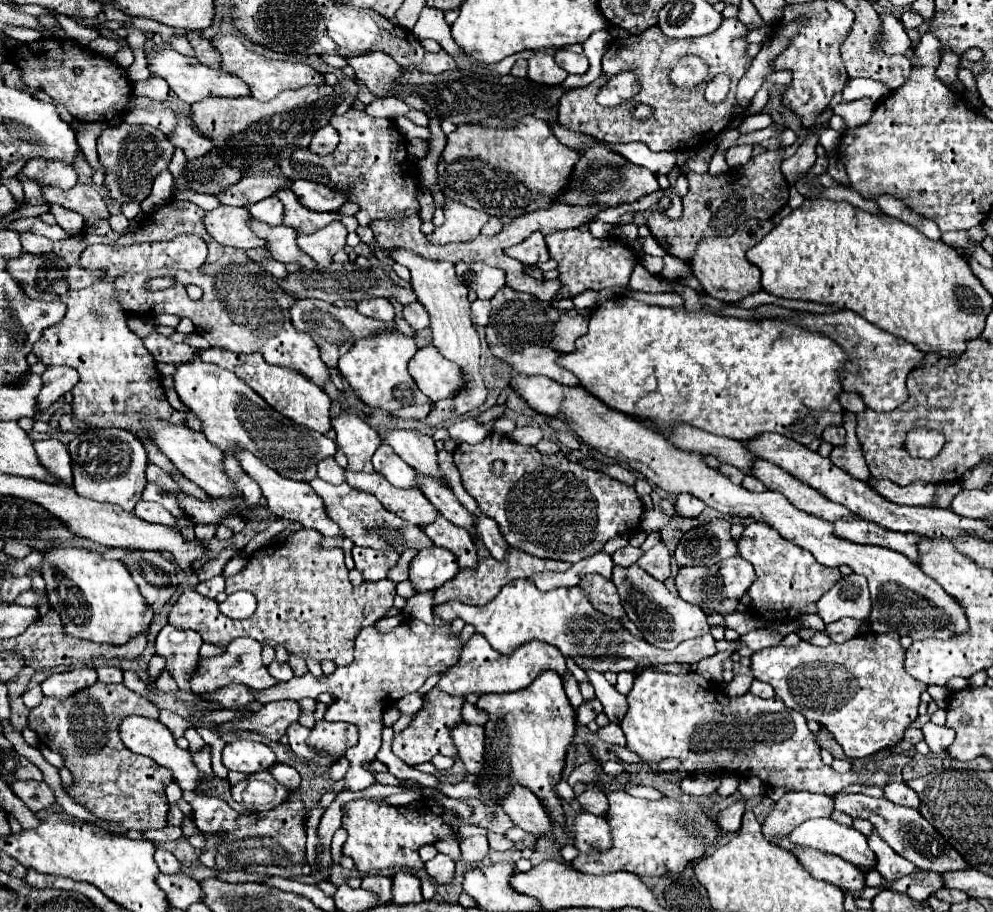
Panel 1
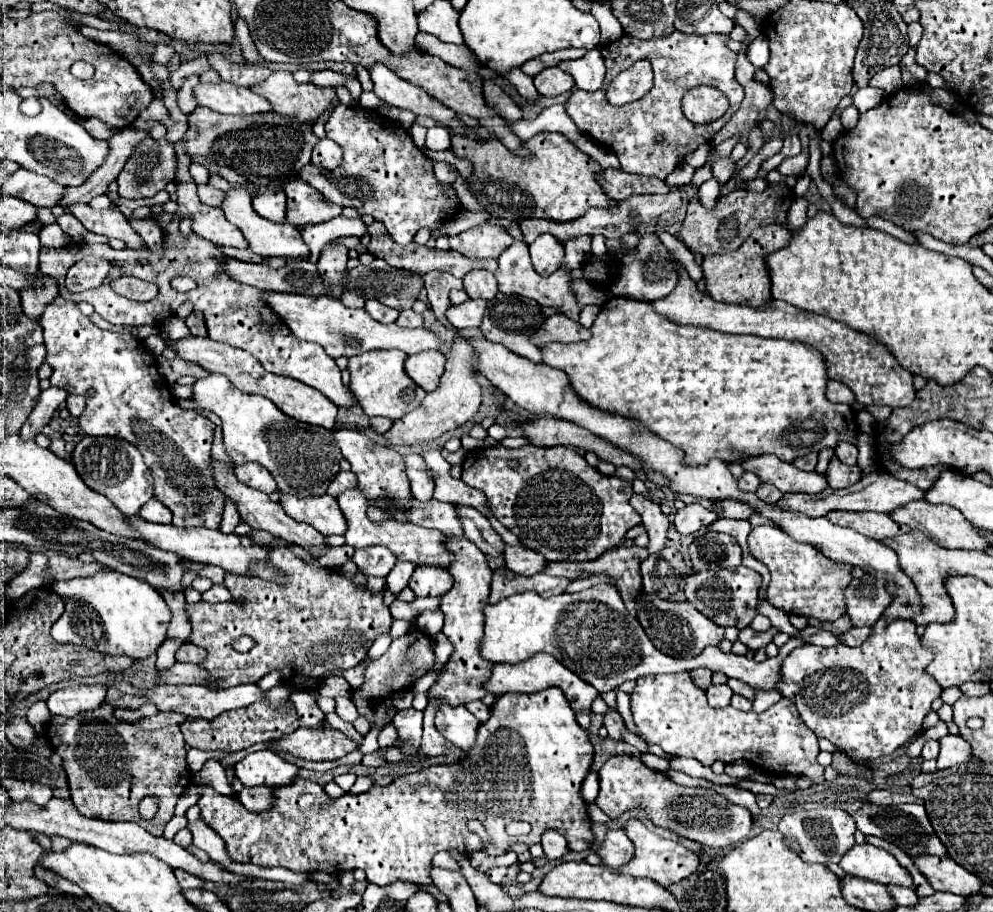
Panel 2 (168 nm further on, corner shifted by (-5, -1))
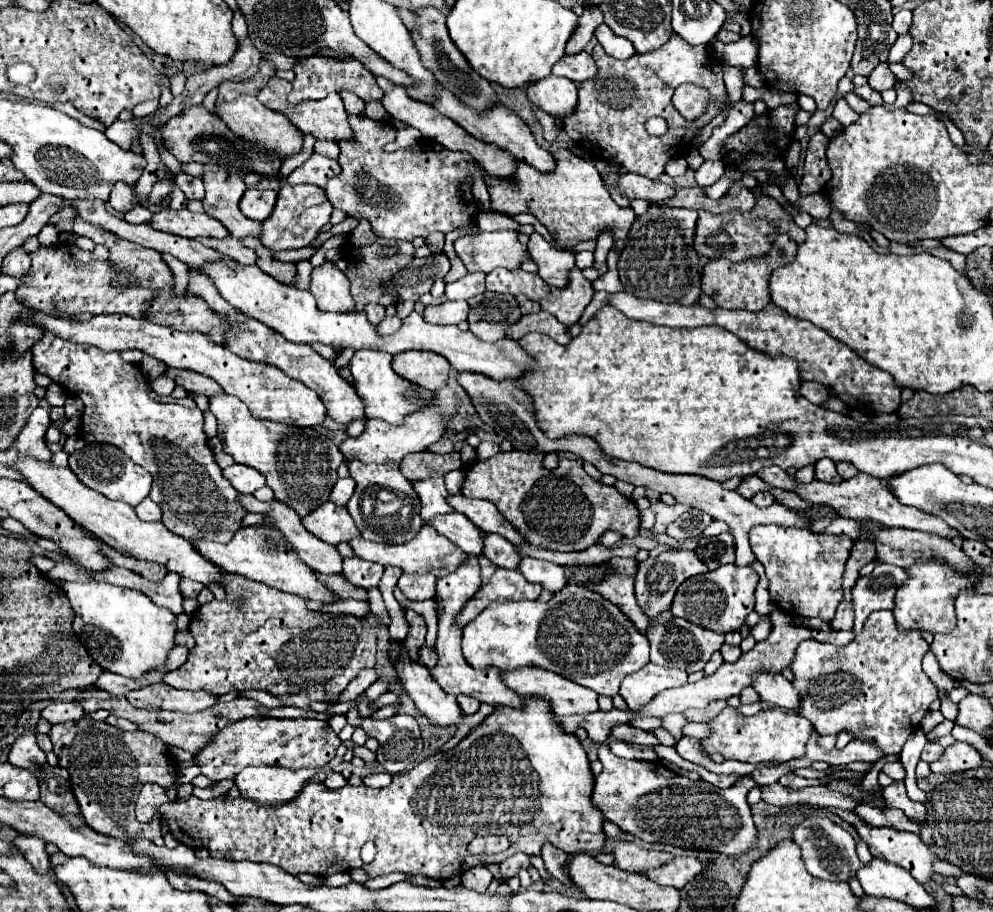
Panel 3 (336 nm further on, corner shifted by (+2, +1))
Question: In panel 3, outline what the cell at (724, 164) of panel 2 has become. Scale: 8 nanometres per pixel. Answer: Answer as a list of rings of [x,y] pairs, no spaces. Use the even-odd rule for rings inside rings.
[[[704,161],[702,167],[696,171],[696,181],[700,187],[708,187],[716,183],[724,175],[724,163],[722,161]]]

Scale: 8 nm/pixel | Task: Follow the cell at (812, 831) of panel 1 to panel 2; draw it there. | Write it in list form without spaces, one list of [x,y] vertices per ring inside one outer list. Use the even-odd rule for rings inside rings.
[[[855,845],[841,859],[841,869],[851,875],[863,877],[867,881],[883,883],[883,885],[901,885],[913,889],[911,873],[897,863],[897,859],[875,845]]]

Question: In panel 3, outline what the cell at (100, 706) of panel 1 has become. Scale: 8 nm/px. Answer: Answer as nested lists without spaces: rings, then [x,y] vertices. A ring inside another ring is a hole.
[[[90,717],[52,725],[50,739],[54,743],[54,753],[58,755],[58,765],[70,773],[72,793],[88,827],[112,837],[140,835],[150,841],[160,837],[160,817],[140,823],[134,817],[134,803],[144,783],[156,783],[164,789],[170,789],[176,783],[178,769],[162,739],[146,731],[120,731],[118,727]]]

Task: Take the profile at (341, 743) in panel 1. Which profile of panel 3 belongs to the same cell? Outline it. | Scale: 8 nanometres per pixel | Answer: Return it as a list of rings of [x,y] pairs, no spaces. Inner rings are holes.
[[[252,717],[242,719],[232,727],[224,727],[224,731],[220,731],[220,735],[216,735],[216,739],[194,757],[194,761],[200,765],[202,775],[212,781],[222,781],[234,779],[248,765],[282,765],[288,769],[320,767],[336,755],[338,747],[340,739],[326,721]]]

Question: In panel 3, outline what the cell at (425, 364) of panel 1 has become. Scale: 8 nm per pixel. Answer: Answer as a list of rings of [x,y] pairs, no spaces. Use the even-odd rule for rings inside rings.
[[[406,351],[402,355],[394,355],[392,369],[412,383],[436,391],[436,387],[446,383],[450,363],[442,355],[430,351]]]

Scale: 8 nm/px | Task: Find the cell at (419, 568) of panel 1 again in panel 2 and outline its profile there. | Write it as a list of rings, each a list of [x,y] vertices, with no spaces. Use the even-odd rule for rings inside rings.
[[[417,567],[411,575],[409,589],[417,597],[441,597],[453,585],[453,579],[447,569],[441,567]]]

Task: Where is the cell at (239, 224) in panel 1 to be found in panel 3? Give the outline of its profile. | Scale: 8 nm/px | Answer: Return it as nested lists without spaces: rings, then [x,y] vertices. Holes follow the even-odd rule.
[[[164,209],[160,213],[154,213],[150,219],[150,225],[156,227],[158,231],[166,231],[172,235],[180,235],[180,237],[216,237],[216,239],[224,239],[228,237],[228,229],[214,217],[206,215],[206,213],[192,213],[188,209]]]

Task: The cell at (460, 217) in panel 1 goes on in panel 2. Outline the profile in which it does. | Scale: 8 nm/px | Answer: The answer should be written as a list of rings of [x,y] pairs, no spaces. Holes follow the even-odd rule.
[[[483,223],[449,239],[451,249],[469,259],[499,259],[503,249],[513,243],[513,237],[499,225]]]

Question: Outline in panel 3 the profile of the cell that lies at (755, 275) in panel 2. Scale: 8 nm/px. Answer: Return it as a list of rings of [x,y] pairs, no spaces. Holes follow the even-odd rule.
[[[778,235],[774,239],[770,251],[760,257],[750,257],[740,263],[732,263],[730,259],[710,259],[704,265],[702,271],[702,293],[710,295],[718,307],[724,309],[748,309],[748,311],[760,311],[770,303],[770,275],[774,269],[782,267],[784,263],[790,263],[796,255],[796,241],[792,241],[788,235]]]

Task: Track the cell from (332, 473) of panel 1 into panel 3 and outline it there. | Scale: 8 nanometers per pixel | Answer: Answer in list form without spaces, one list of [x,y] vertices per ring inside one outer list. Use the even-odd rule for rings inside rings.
[[[352,477],[338,479],[330,493],[330,501],[334,501],[336,505],[346,505],[350,501],[352,493],[354,493],[354,479]]]

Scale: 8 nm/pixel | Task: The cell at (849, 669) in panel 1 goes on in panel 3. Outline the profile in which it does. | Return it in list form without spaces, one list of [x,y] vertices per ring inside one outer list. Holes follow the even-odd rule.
[[[892,611],[872,613],[864,629],[846,647],[836,647],[830,643],[820,643],[808,639],[798,645],[790,669],[794,673],[792,685],[800,695],[800,715],[806,717],[818,735],[838,735],[850,733],[852,739],[870,741],[886,755],[898,755],[908,735],[918,727],[920,719],[928,713],[928,705],[938,699],[936,685],[922,671],[922,657],[928,653],[928,643],[922,639],[920,631],[900,631]]]

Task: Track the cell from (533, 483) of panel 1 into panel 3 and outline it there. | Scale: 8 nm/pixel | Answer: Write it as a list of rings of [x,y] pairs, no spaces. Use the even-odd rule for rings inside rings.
[[[500,451],[494,457],[486,461],[474,461],[464,467],[466,481],[462,485],[462,493],[466,497],[476,497],[476,499],[488,499],[492,501],[500,515],[504,515],[506,521],[514,525],[514,529],[534,547],[540,549],[552,549],[552,551],[584,551],[590,545],[598,543],[604,531],[614,529],[622,533],[626,539],[632,539],[638,535],[638,525],[640,525],[640,513],[634,505],[632,499],[620,495],[612,485],[604,485],[598,479],[592,479],[582,463],[578,459],[568,459],[558,455],[558,467],[556,469],[546,469],[542,465],[546,453],[528,453],[528,451]]]

